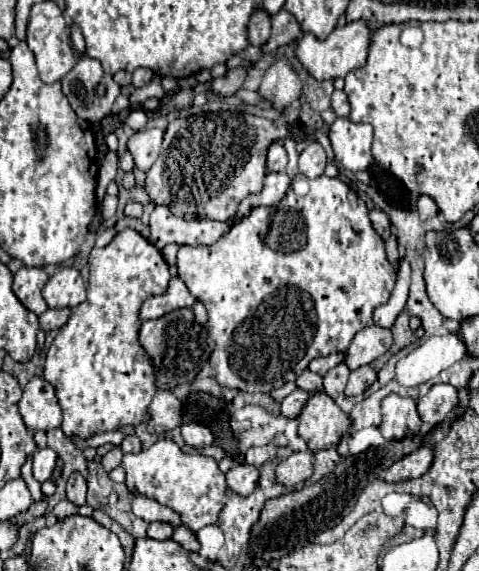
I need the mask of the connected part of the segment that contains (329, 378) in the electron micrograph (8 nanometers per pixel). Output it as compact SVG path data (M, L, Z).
M339 363L335 369L331 369L327 375L325 375L325 393L329 395L329 397L337 397L337 395L341 395L343 391L345 391L345 385L347 385L347 381L349 381L349 375L351 375L351 371L349 371L349 367L345 365L345 363Z

